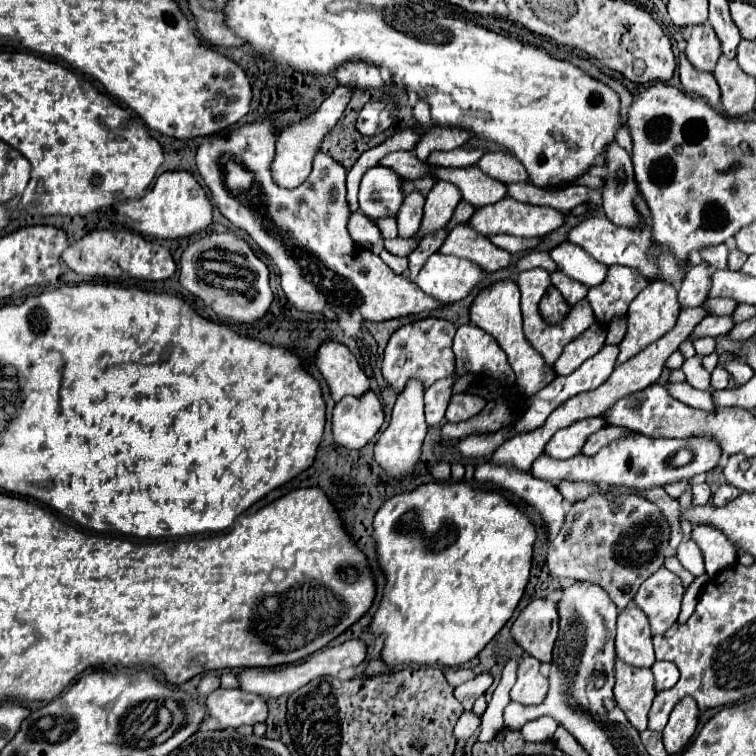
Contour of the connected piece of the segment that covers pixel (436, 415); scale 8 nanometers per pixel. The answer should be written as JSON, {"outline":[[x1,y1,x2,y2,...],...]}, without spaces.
{"outline":[[438,380,426,390,424,412,426,412,428,426,436,426,444,422,444,412,446,412,450,396,452,396,452,380]]}

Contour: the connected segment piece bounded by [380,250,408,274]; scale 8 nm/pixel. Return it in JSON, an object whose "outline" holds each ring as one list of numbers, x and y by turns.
{"outline":[[382,250,382,252,380,252,380,258,382,258,396,274,404,274,404,272,408,270,407,257,394,256,394,254,390,254,388,250]]}

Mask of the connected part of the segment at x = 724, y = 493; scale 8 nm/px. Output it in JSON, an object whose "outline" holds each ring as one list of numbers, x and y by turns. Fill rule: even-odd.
{"outline":[[722,484,712,496,712,502,715,506,724,506,726,502,734,500,739,494,740,490,738,490,738,488,734,488,734,486,730,486,730,484],[718,498,720,498,720,500,718,500]]}

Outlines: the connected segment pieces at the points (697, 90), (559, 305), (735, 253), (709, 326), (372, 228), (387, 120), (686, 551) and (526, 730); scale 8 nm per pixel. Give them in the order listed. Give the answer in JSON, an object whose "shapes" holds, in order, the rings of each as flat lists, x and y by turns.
{"shapes":[[[680,56,678,70,680,70,680,80,682,80,682,86,684,86,684,92,706,100,710,106,720,104,720,88,716,84,716,78,710,72,698,72,686,60,686,56]],[[548,288,540,300,540,314,548,324,558,324,568,314,568,304,556,288]],[[734,248,734,250,730,250,730,254,728,254,728,266,730,266,730,270,740,270,742,268,742,264,746,262,746,254,744,252,740,252,738,248]],[[706,316,700,324,694,326,692,334,688,336,688,340,696,340,696,338,704,338,704,336,712,336,712,338,718,338,722,334,726,334,730,328,732,328,732,320,730,316]],[[360,210,350,216,350,236,356,242,364,242,364,244,372,244,372,246,382,242,382,234,380,234,378,226,370,218,366,218,366,214,362,214]],[[380,100,380,102,368,102,356,122,356,128,360,134,378,134,384,132,392,122,394,122,394,104,390,100]],[[686,540,678,546,678,560,684,568,688,568,688,572,692,576,704,576,706,568,704,568,704,560,702,560,702,552,700,548,694,544,694,540]],[[542,716,542,718,536,718,534,722,524,724,524,728,520,732,522,732,524,740,528,740,528,742,548,742,548,740,552,740,556,728,558,728,558,724,550,716]]]}

